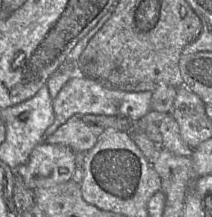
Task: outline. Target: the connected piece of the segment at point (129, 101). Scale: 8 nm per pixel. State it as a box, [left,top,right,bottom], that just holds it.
[45,75,151,139]

